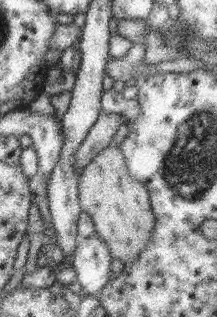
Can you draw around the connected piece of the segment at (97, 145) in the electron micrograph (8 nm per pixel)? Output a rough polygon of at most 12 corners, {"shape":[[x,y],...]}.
{"shape":[[102,112],[75,154],[79,178],[83,168],[110,144],[123,120]]}

